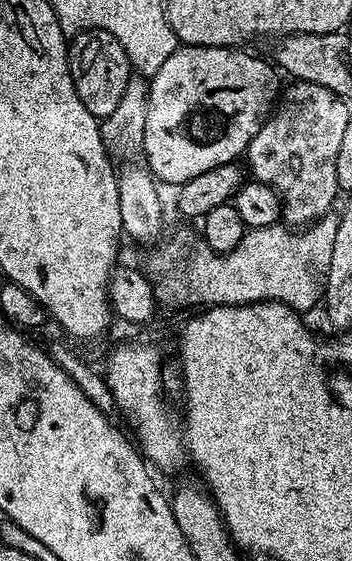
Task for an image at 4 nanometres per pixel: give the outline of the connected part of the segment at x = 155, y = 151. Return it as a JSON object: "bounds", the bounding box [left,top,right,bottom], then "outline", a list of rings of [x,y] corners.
{"bounds":[143,44,280,186],"outline":[[[187,44],[176,49],[172,58],[168,58],[168,62],[164,62],[164,66],[160,66],[160,70],[149,77],[147,128],[143,140],[144,164],[155,180],[163,185],[181,186],[216,166],[235,163],[261,130],[280,96],[279,73],[269,59],[261,60],[250,52],[242,51],[246,50],[238,46],[205,48],[199,44]]]}

